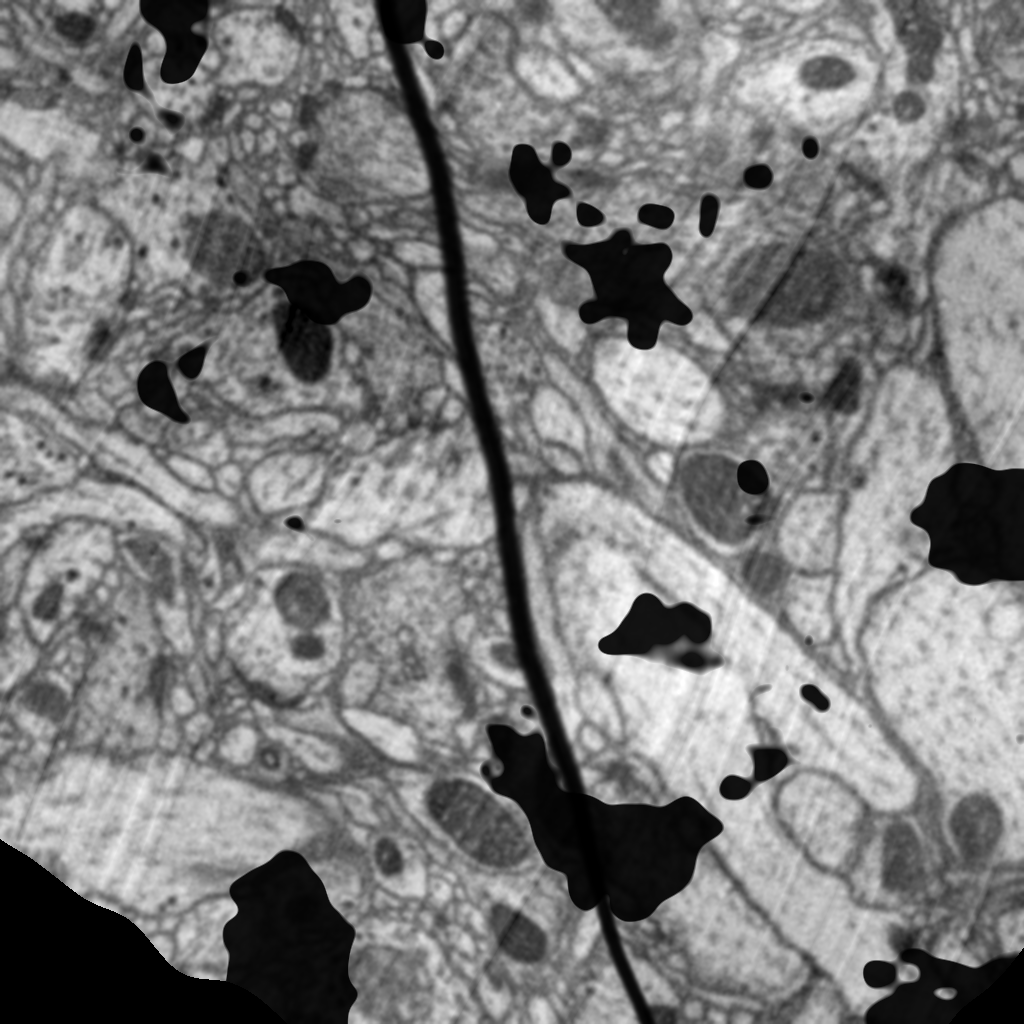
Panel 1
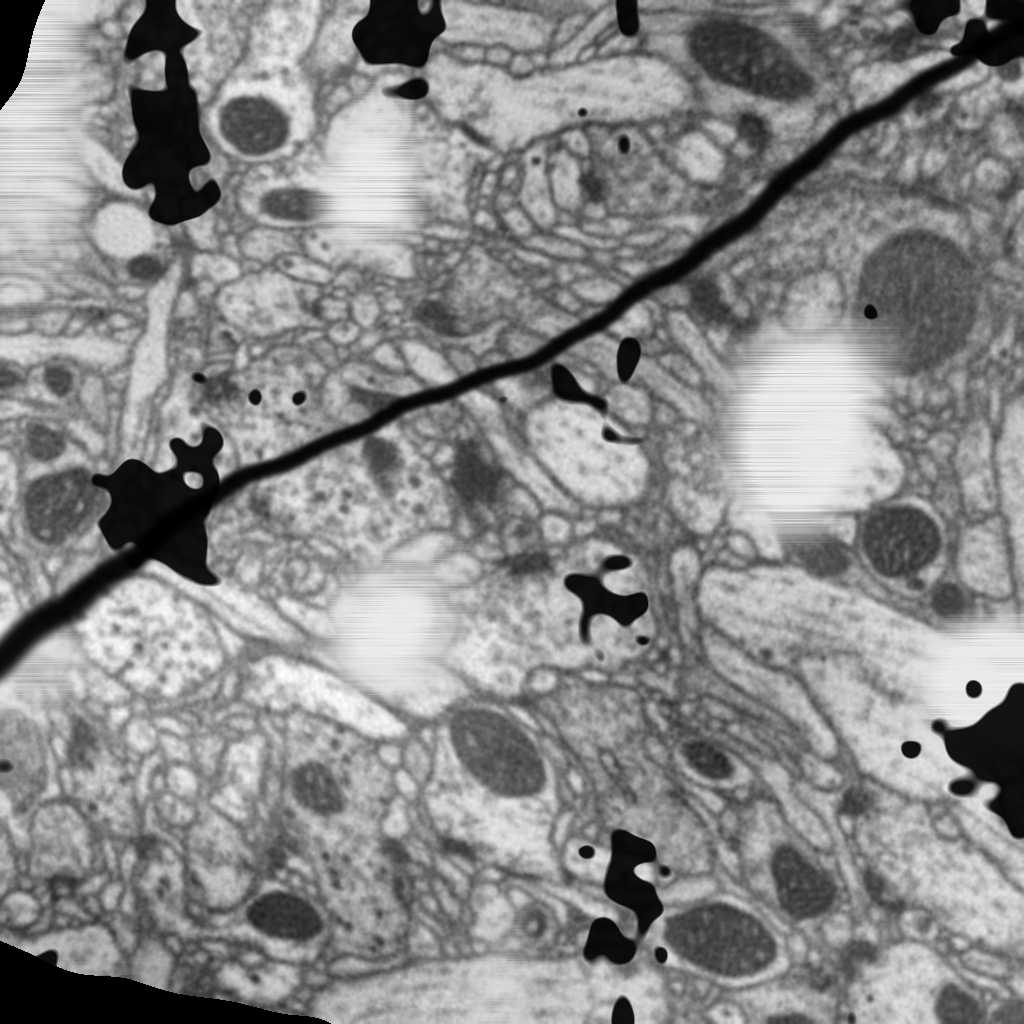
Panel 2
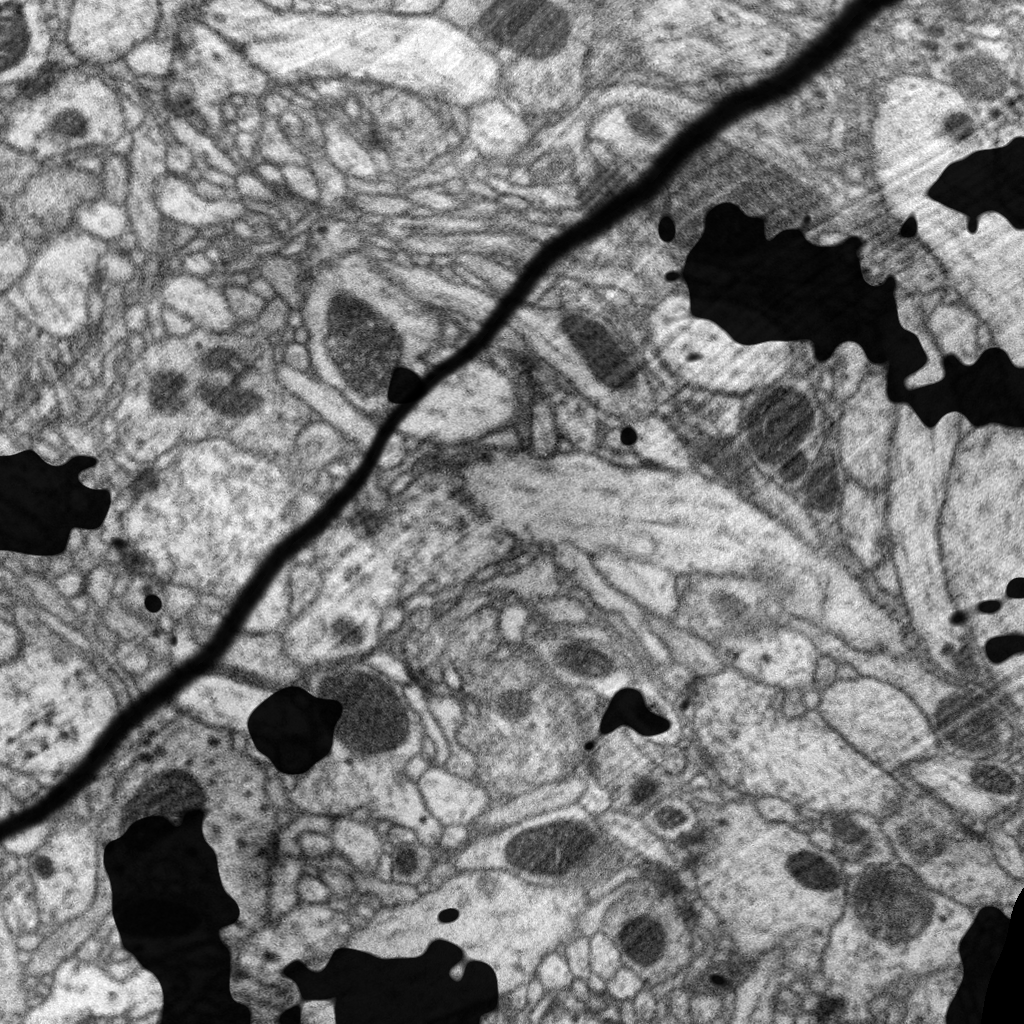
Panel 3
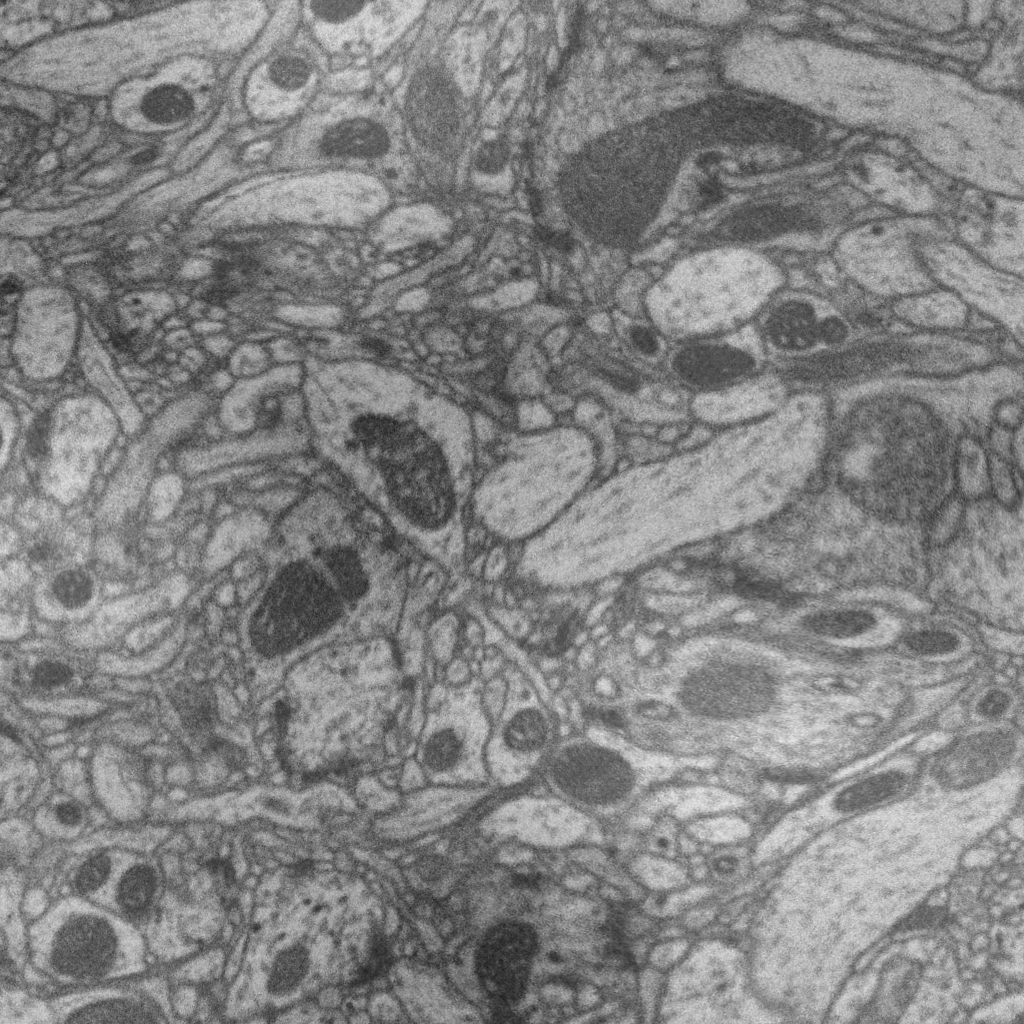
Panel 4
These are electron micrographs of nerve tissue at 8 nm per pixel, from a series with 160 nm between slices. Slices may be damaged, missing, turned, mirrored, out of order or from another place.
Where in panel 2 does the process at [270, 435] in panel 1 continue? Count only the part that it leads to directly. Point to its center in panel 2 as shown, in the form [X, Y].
[420, 552]

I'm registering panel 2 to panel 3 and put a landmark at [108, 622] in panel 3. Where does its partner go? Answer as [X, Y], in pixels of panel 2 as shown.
[215, 554]

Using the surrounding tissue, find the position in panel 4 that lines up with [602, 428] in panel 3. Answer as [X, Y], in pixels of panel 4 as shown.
[645, 433]

